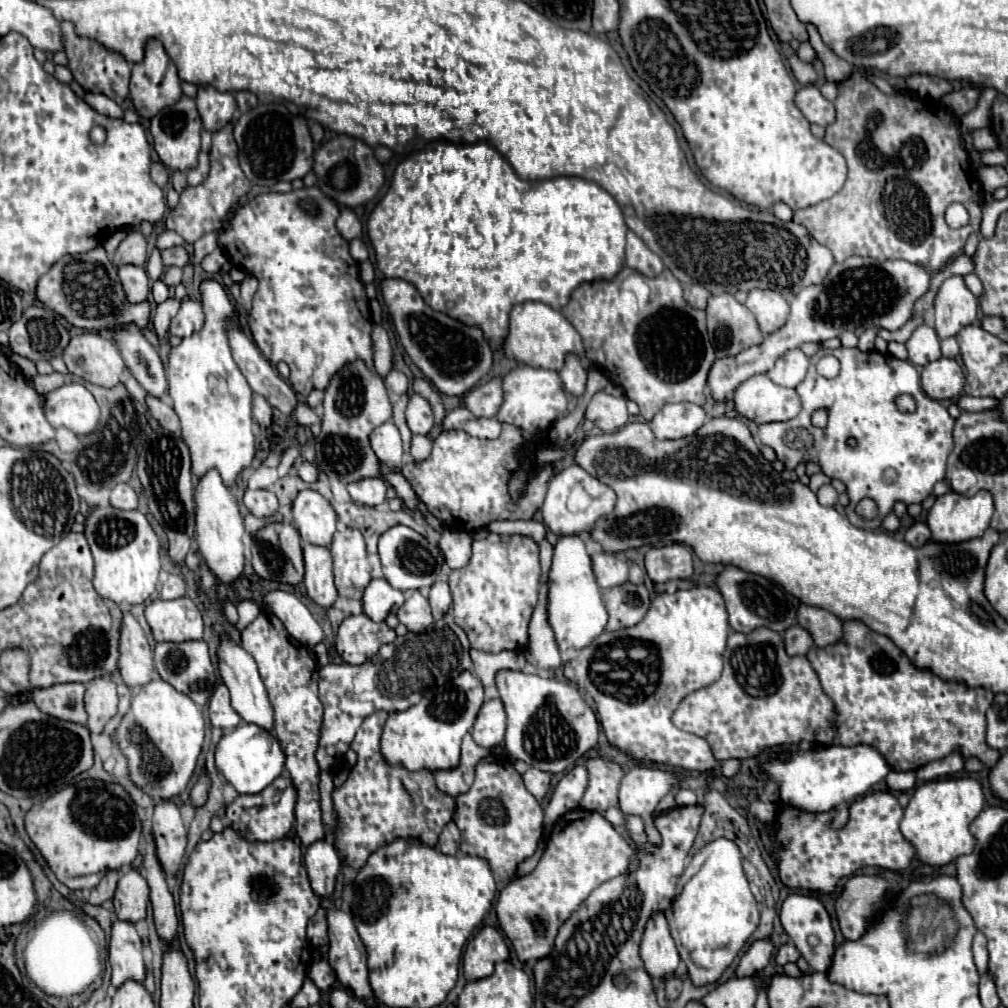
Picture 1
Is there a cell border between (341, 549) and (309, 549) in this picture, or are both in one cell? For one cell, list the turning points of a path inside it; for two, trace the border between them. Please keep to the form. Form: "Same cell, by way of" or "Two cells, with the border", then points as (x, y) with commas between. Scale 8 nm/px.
Two cells, with the border (330, 550), (333, 558), (333, 573), (335, 578), (335, 585), (339, 597)

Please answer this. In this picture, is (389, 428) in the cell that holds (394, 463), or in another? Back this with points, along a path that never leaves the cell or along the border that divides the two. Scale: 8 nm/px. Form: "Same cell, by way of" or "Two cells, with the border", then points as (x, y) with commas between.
Same cell, by way of (389, 446)

